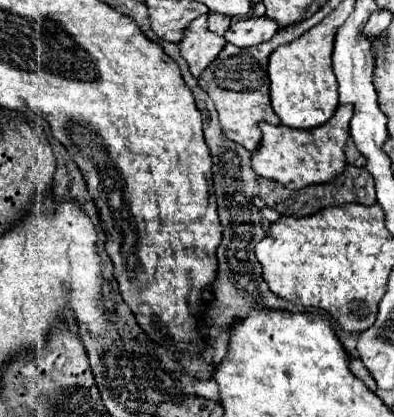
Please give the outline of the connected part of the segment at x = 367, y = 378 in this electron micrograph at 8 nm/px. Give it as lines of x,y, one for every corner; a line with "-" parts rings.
353,359
351,363
349,363
349,369
351,369
351,373
355,375
355,377
359,377
371,391
375,391
377,389
377,385
375,385
375,381
373,381
373,377
371,377
371,373
365,369
365,365
359,361
359,359

